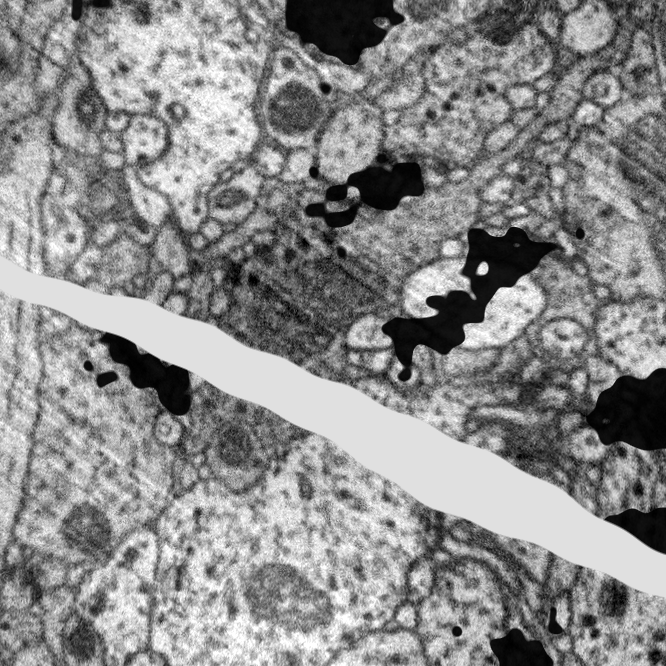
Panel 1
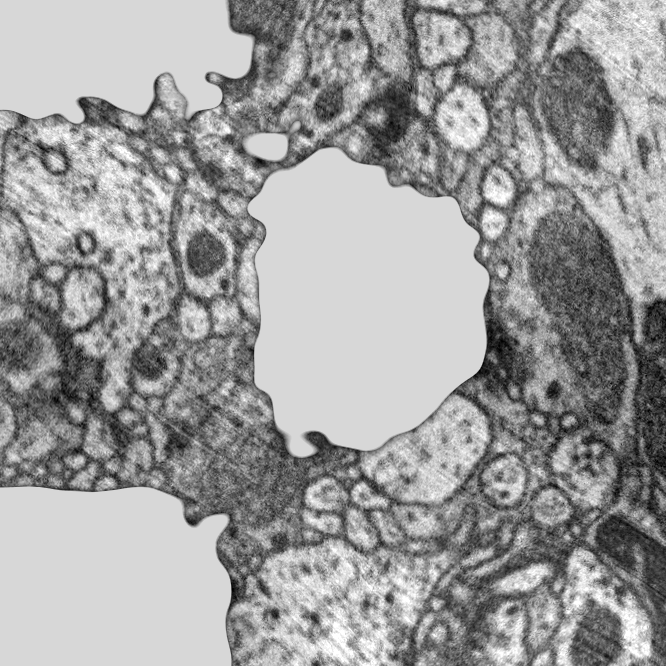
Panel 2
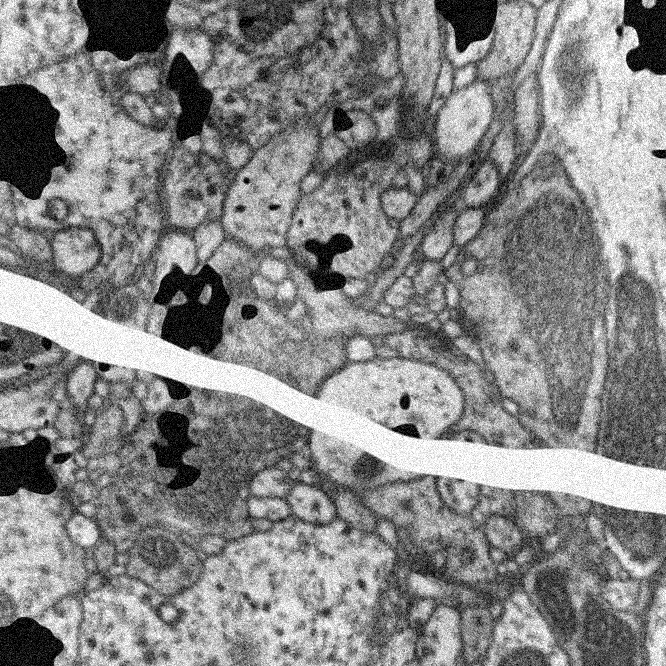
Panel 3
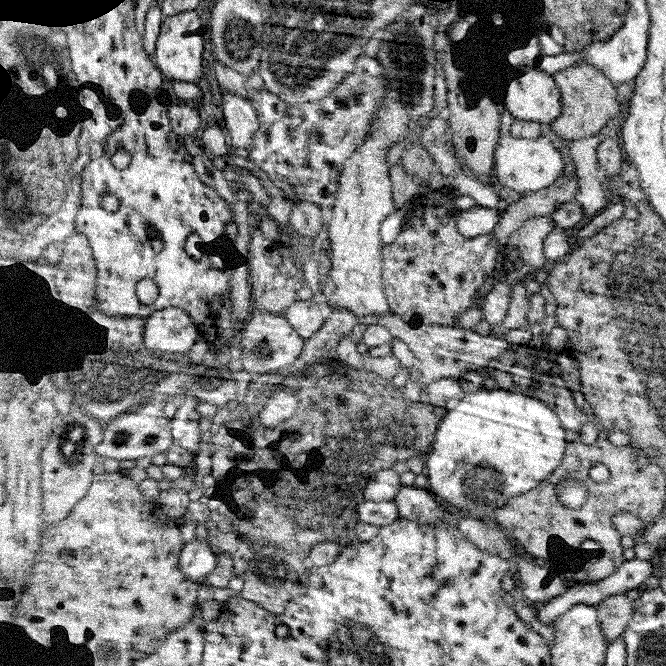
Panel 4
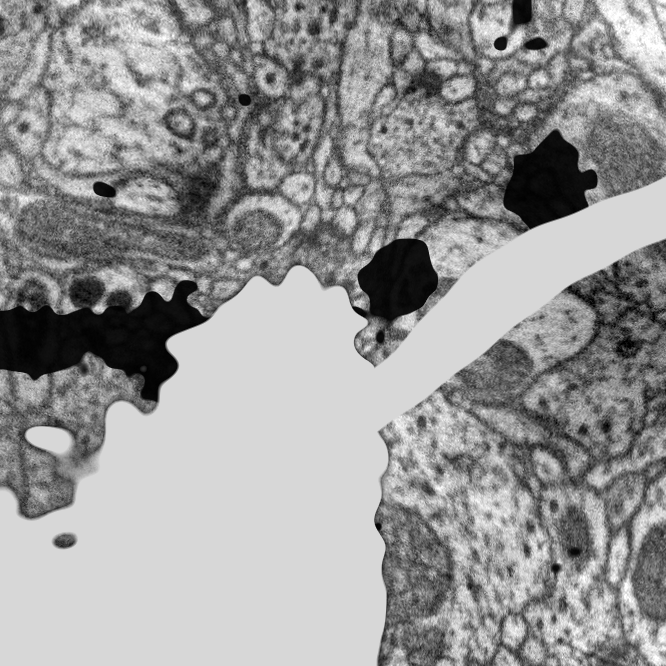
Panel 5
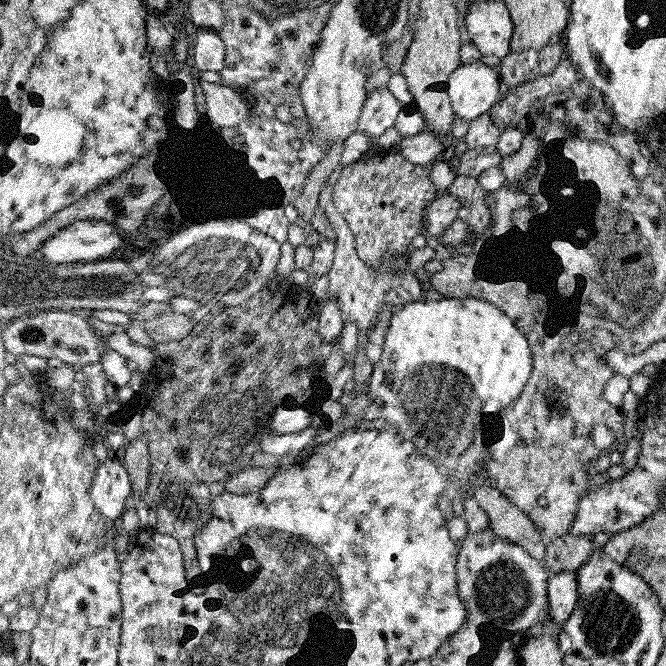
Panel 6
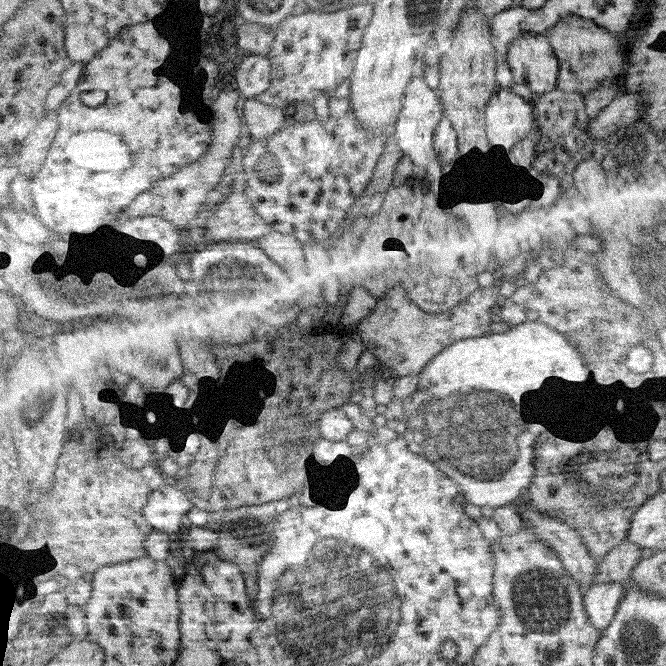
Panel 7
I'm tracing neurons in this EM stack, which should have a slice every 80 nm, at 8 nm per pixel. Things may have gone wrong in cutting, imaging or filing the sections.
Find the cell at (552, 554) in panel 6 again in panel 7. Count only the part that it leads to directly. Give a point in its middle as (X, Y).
(619, 565)

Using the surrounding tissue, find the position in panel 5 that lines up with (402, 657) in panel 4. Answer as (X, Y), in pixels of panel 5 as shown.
(447, 552)

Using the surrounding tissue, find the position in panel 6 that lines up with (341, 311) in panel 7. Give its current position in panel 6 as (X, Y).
(303, 278)

